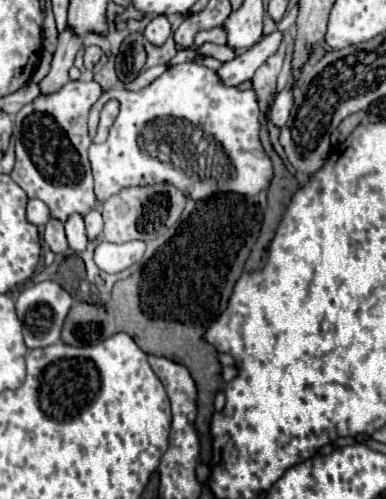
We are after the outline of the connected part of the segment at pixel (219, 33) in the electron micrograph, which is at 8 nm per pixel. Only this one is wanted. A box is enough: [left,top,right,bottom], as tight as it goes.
[194,27,226,47]

